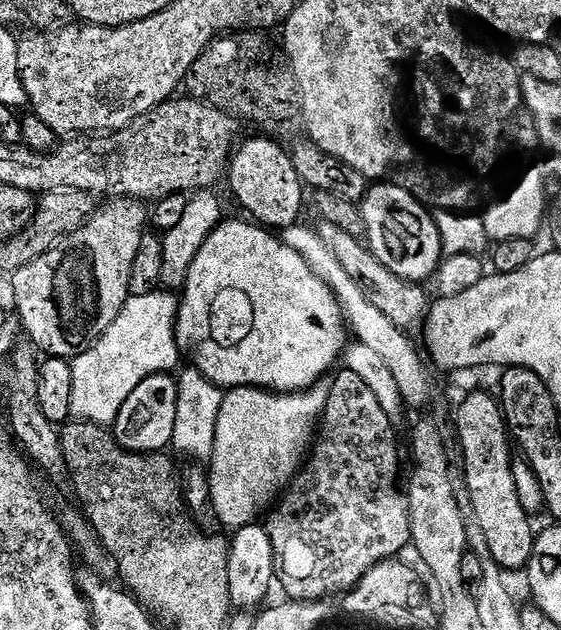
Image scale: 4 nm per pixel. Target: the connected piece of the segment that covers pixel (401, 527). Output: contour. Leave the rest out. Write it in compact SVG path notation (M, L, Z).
M341 368L341 373L336 378L331 378L328 387L328 398L326 399L326 407L324 415L320 418L318 426L318 436L315 438L314 444L311 446L310 452L300 470L292 479L292 484L284 490L282 496L275 502L274 508L271 510L272 518L266 521L266 528L270 535L270 543L274 547L274 577L285 589L289 598L298 601L311 601L313 599L327 598L327 593L337 593L343 595L359 581L362 575L366 575L366 571L370 571L380 561L387 561L395 558L405 548L409 548L412 540L412 532L410 531L410 515L408 514L408 498L396 486L396 464L400 461L400 453L396 450L396 429L393 418L386 415L382 411L381 404L378 403L377 396L374 391L366 387L366 382L361 376L356 375L354 371L348 368Z

